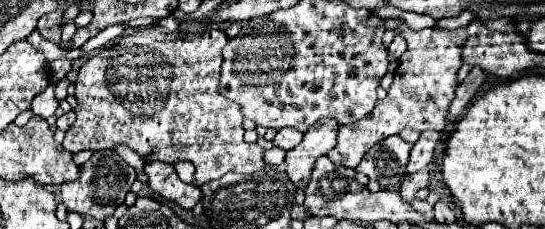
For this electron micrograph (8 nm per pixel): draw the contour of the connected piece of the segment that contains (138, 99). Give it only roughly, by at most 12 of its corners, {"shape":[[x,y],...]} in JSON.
{"shape":[[221,30],[123,36],[77,74],[63,148],[253,174]]}

